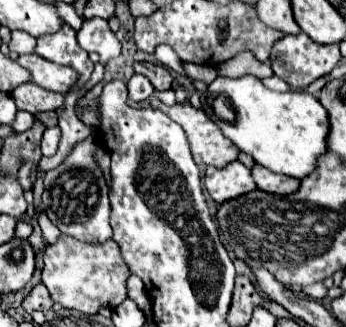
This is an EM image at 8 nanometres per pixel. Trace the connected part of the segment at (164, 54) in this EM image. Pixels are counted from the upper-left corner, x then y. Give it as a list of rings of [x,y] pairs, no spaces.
[[[158,44],[158,46],[154,48],[154,58],[156,58],[158,62],[162,62],[164,66],[168,66],[168,68],[176,70],[178,74],[184,74],[182,60],[174,54],[174,50],[172,50],[170,46],[166,46],[166,44]]]

